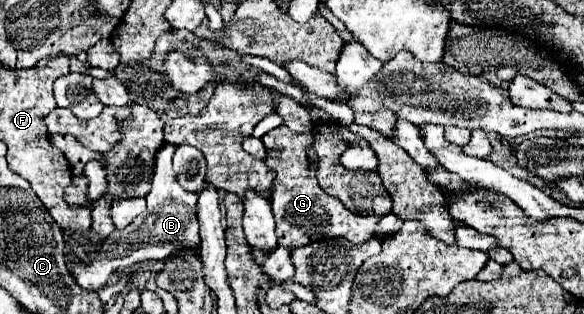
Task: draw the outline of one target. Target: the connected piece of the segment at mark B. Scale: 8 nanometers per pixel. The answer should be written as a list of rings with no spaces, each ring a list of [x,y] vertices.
[[[166,143],[156,153],[156,169],[154,169],[154,177],[152,177],[152,191],[146,195],[148,213],[138,215],[126,229],[114,231],[102,243],[94,243],[88,235],[82,235],[80,243],[86,245],[88,249],[94,249],[94,251],[90,251],[90,255],[92,255],[90,263],[72,261],[72,257],[66,257],[66,263],[72,269],[72,277],[82,289],[98,293],[106,285],[110,273],[116,271],[116,267],[120,267],[120,265],[134,265],[134,263],[140,263],[140,261],[146,261],[146,259],[162,261],[178,249],[192,249],[192,247],[200,245],[198,219],[196,219],[198,195],[184,191],[176,183],[176,177],[174,177],[174,171],[172,171],[174,149],[176,149],[174,145]]]

